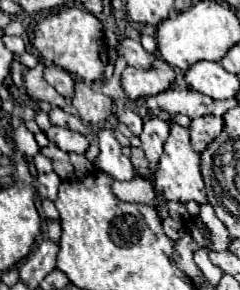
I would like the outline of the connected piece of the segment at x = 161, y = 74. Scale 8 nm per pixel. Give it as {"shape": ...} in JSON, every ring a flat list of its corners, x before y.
{"shape":[[156,59,150,71,134,67,126,67,122,71,122,89,126,91,126,97,130,101,158,95,160,91,166,91,172,85,172,81,174,81,174,71,162,59]]}

